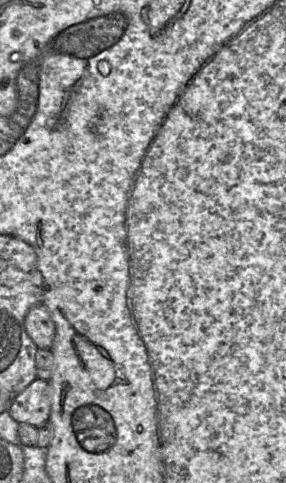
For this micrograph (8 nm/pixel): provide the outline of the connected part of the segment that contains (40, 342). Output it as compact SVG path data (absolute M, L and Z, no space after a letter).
M33 306L26 314L24 328L35 345L41 349L51 349L56 328L46 306Z

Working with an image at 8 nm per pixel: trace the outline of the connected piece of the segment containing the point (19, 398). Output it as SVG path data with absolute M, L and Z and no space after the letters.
M36 378L20 394L13 397L8 407L9 415L16 422L35 427L49 420L50 411L50 384L40 378Z

